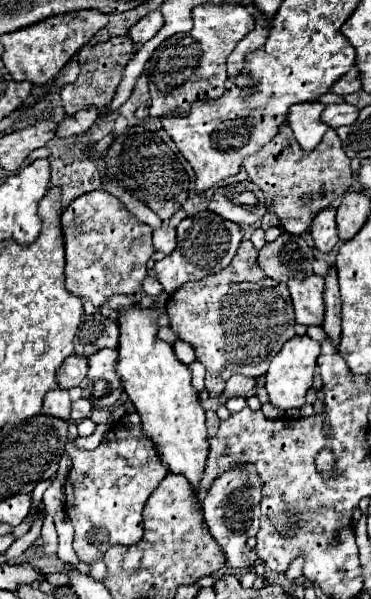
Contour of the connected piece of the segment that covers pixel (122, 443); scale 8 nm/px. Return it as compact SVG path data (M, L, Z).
M136 411L126 413L118 423L110 427L96 449L88 451L76 445L74 439L66 443L66 453L72 459L72 469L66 477L66 515L74 525L74 551L80 563L92 565L104 557L104 551L112 545L132 545L140 541L144 527L142 527L142 509L150 493L158 487L158 483L168 475L168 469L160 467L160 459L156 459L154 445L142 437L140 417Z

